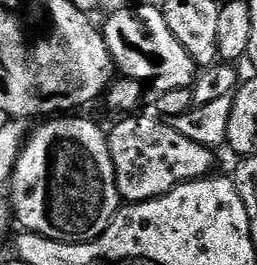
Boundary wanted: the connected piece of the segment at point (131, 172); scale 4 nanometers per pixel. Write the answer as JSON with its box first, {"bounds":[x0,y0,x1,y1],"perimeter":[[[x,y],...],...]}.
{"bounds":[107,114,216,204],"perimeter":[[[151,114],[123,116],[116,120],[119,121],[109,128],[107,145],[113,158],[115,185],[127,204],[155,200],[158,196],[169,194],[179,184],[202,180],[216,171],[216,153],[183,137],[168,122]]]}

